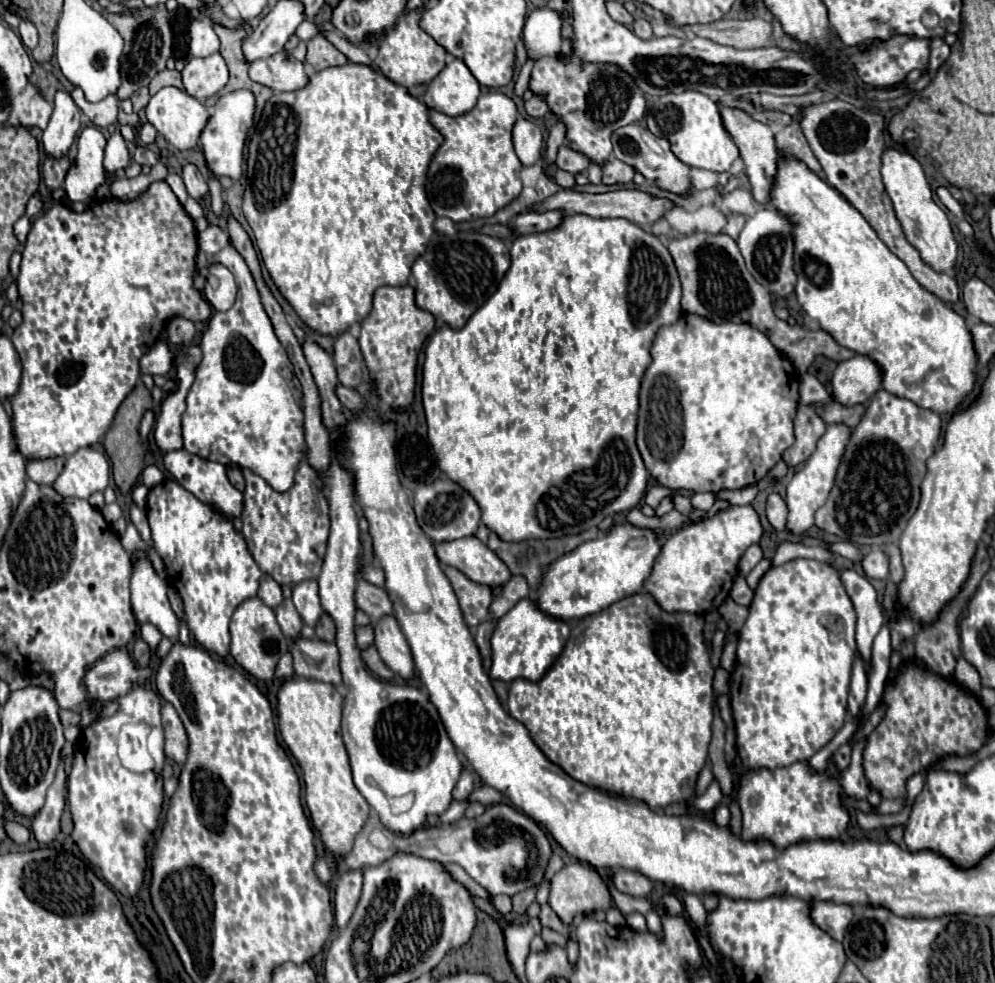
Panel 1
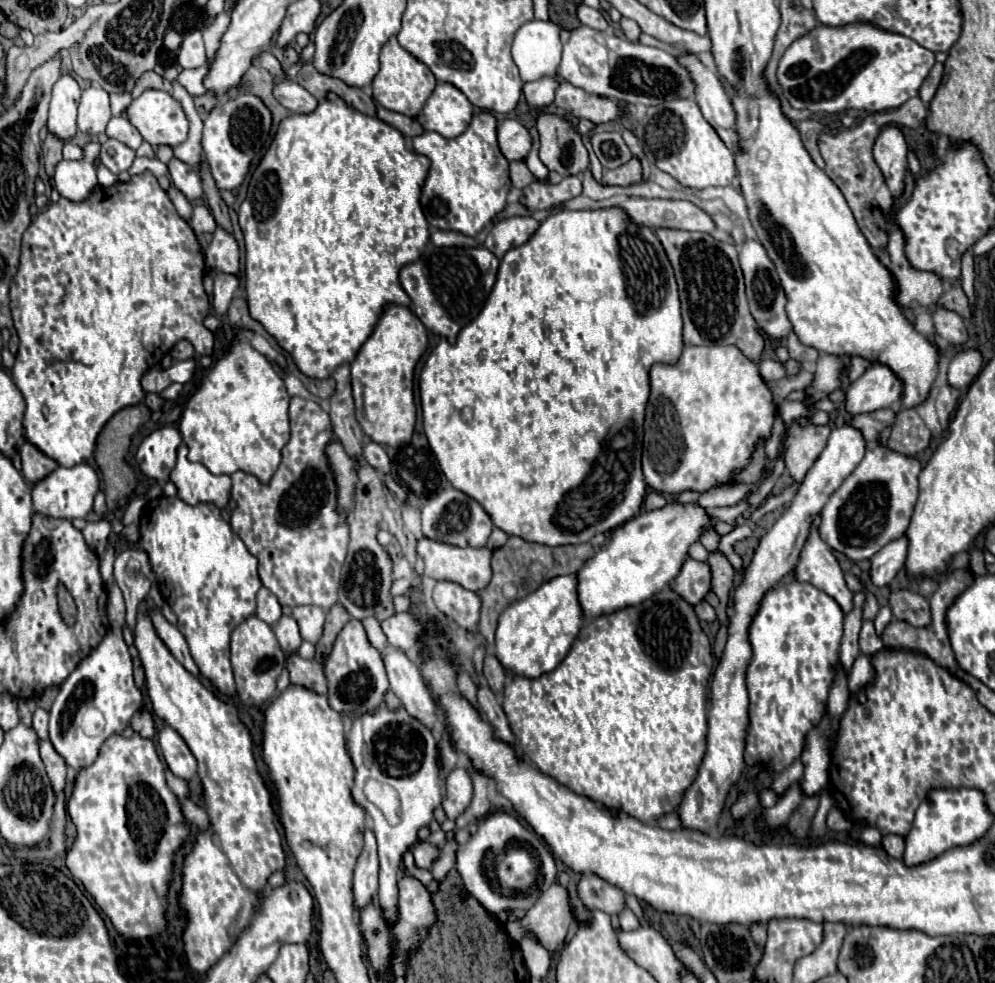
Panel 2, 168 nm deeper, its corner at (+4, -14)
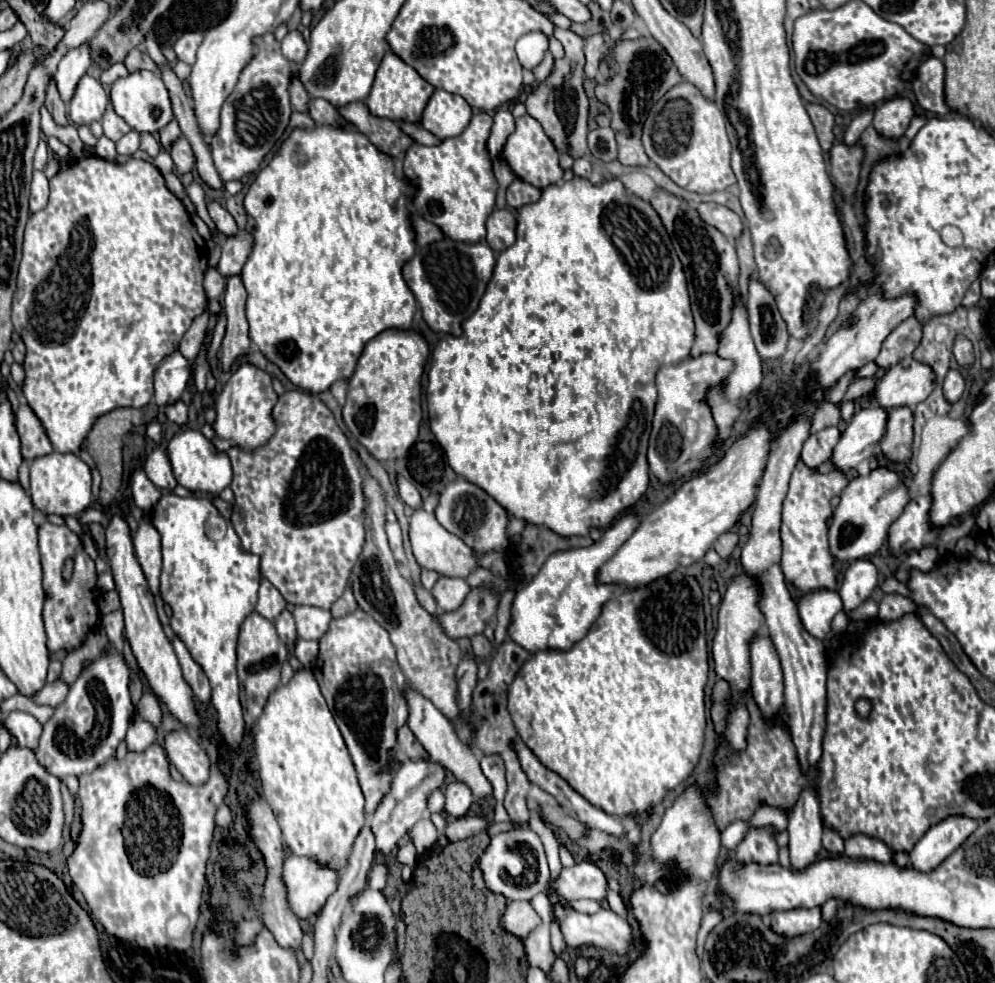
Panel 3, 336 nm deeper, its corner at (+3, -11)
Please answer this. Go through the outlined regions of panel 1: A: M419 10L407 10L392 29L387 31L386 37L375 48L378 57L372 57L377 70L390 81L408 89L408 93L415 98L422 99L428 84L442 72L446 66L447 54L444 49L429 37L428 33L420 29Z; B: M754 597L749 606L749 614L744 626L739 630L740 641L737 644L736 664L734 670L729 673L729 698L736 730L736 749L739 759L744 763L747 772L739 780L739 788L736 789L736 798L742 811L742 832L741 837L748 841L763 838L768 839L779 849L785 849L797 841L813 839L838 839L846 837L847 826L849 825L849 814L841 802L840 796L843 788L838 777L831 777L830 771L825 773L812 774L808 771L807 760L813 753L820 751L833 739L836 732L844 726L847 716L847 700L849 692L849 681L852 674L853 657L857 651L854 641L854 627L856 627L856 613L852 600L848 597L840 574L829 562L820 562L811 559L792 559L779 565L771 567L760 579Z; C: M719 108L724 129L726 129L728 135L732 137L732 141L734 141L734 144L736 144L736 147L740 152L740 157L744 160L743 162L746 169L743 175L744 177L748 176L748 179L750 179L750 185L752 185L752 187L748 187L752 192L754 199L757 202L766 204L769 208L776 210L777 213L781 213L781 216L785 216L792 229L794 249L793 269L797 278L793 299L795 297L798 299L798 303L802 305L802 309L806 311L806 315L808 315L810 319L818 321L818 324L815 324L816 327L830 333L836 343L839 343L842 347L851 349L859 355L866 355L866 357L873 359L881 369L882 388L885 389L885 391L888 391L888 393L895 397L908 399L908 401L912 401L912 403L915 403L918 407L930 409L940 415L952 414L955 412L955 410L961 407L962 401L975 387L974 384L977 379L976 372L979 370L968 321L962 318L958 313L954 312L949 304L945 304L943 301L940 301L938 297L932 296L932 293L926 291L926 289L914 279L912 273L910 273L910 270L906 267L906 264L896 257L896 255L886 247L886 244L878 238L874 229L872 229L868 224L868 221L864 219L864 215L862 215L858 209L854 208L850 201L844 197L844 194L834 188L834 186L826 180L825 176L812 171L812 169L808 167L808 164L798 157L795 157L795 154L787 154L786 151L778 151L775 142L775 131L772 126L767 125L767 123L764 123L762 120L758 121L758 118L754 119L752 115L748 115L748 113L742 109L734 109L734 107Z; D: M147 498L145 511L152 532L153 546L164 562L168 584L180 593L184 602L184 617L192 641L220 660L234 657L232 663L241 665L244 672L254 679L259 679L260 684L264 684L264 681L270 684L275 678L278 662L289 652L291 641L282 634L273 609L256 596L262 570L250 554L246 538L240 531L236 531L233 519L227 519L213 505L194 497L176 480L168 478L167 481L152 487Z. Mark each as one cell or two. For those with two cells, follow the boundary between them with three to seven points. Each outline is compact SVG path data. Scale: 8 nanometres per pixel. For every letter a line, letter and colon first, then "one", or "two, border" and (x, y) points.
A: one
B: two, border (806, 761), (797, 761), (779, 768), (756, 768), (747, 771)
C: two, border (778, 151), (775, 158), (775, 172), (768, 186), (767, 204)
D: two, border (255, 596), (244, 600), (231, 615), (228, 626), (230, 636), (229, 656)

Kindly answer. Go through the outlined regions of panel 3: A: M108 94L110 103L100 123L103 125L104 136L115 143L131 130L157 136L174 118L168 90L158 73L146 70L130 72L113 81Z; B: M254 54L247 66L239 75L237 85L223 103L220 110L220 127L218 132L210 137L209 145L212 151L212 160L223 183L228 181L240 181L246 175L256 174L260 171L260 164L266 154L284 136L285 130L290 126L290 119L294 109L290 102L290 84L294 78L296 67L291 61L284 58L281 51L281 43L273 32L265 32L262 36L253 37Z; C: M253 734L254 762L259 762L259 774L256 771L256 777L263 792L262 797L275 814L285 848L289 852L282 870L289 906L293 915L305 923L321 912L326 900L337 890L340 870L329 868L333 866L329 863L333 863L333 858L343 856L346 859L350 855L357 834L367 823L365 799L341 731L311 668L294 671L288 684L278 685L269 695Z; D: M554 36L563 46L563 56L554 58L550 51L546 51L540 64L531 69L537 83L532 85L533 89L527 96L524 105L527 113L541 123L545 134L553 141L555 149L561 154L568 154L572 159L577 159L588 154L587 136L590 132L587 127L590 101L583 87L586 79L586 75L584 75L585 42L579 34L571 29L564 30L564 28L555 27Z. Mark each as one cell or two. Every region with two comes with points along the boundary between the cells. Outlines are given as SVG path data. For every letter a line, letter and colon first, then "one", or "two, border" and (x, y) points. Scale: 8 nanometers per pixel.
A: two, border (109, 103), (112, 109), (132, 129)
B: one
C: two, border (289, 853), (312, 856), (319, 861), (329, 862)
D: two, border (554, 58), (551, 71), (537, 82)

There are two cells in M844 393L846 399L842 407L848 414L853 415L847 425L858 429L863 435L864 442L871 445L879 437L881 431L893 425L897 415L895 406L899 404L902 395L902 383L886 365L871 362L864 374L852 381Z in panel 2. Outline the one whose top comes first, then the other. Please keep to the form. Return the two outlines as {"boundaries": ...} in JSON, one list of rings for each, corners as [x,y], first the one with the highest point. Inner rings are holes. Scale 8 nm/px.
{"boundaries":[[[[871,362],[859,379],[844,390],[843,408],[850,415],[872,413],[899,404],[902,383],[886,365]]],[[[886,407],[872,413],[854,415],[847,425],[858,429],[863,435],[864,442],[871,445],[879,437],[881,431],[893,425],[896,415],[895,408]]]]}

